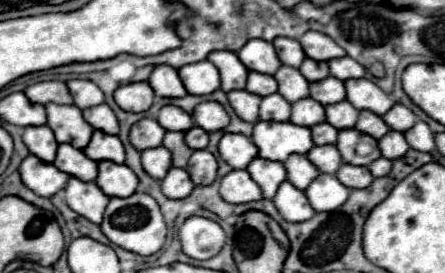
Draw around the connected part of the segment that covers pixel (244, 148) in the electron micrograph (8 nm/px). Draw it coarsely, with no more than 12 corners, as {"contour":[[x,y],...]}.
{"contour":[[225,133],[219,155],[233,169],[245,169],[257,147],[245,135]]}

